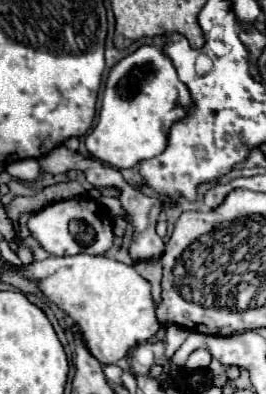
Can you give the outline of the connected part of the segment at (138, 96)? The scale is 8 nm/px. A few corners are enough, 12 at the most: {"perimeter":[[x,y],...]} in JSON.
{"perimeter":[[161,47],[111,69],[91,157],[117,169],[167,149],[191,93]]}

